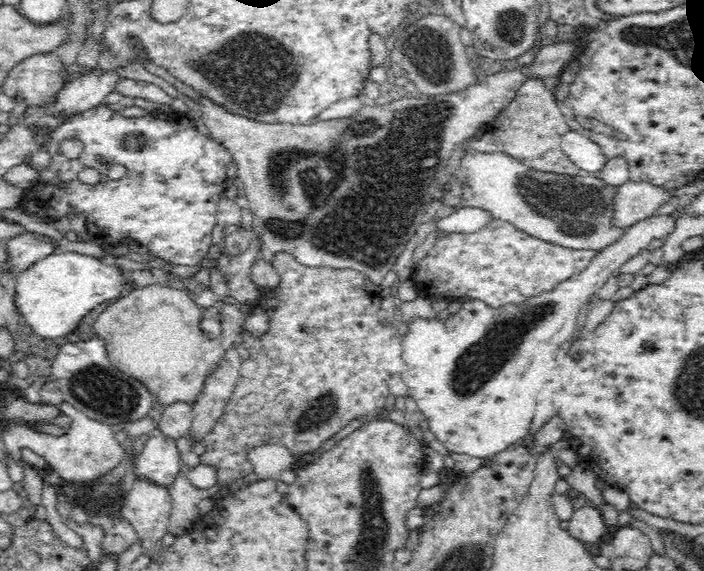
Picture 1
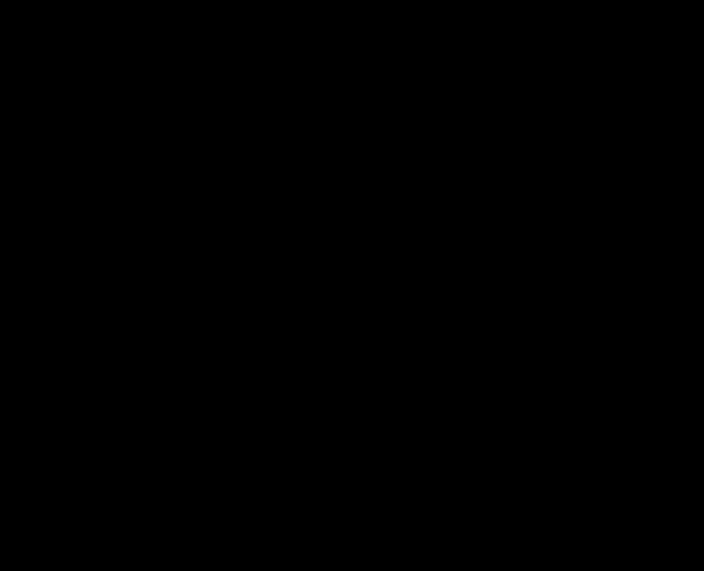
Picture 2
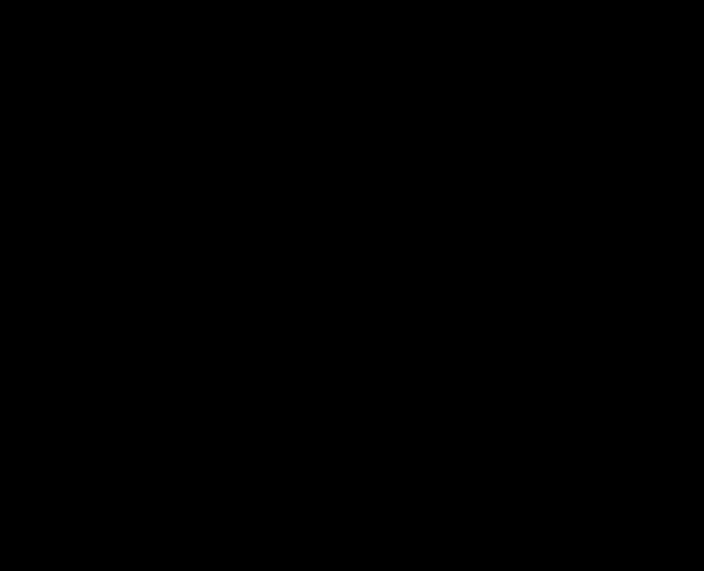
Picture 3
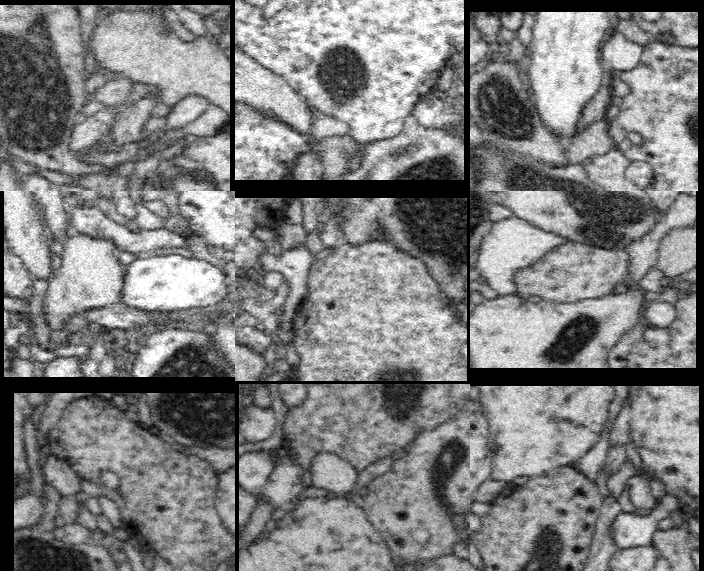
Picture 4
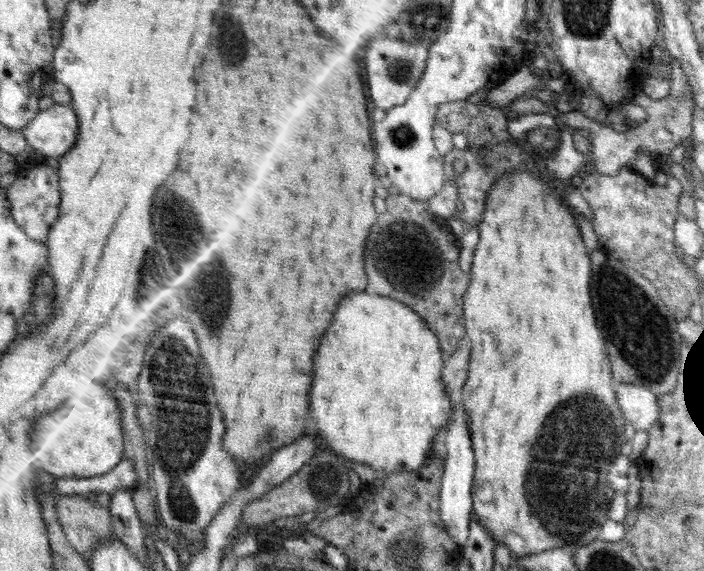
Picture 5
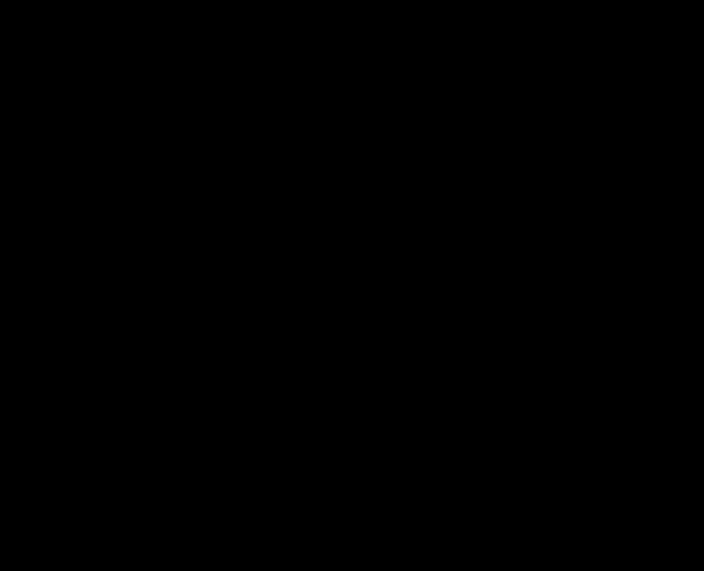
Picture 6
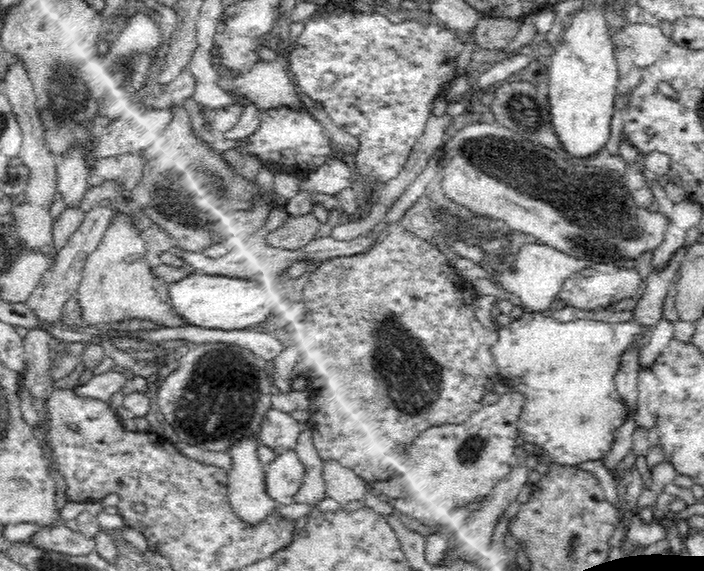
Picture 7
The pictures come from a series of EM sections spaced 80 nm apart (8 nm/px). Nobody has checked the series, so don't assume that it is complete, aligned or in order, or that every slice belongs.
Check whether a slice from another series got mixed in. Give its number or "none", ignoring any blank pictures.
5

